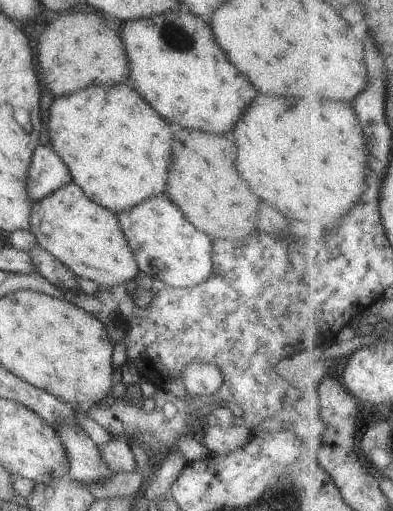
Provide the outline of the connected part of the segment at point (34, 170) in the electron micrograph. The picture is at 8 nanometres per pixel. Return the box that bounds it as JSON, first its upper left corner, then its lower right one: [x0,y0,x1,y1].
[26,145,73,201]

